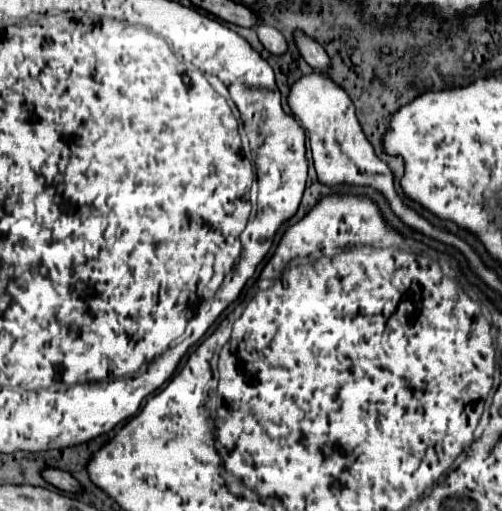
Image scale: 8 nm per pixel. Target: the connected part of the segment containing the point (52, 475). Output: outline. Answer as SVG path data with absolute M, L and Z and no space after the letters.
M44 468L40 474L42 474L42 478L44 478L48 484L56 486L58 490L64 490L64 492L80 492L80 484L78 484L68 472L64 472L64 470Z

